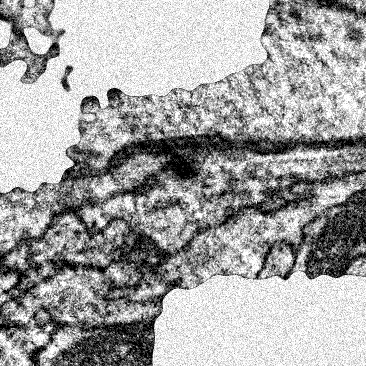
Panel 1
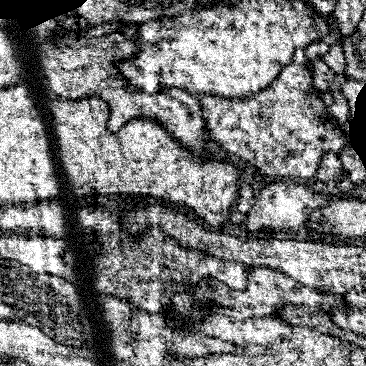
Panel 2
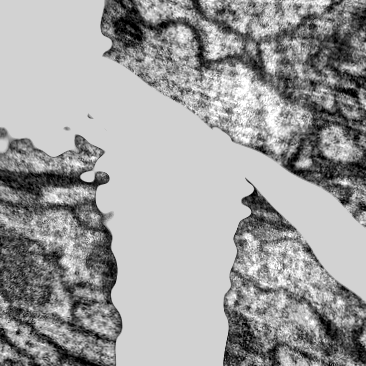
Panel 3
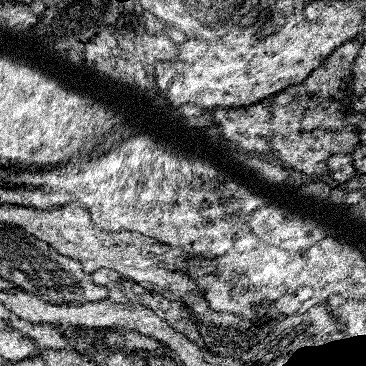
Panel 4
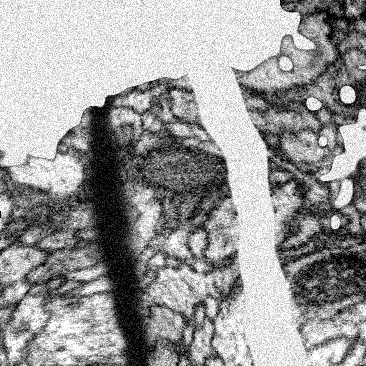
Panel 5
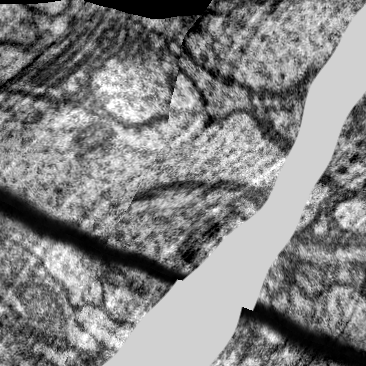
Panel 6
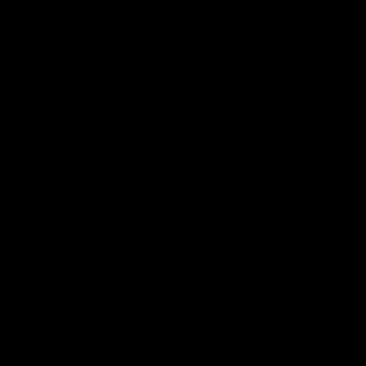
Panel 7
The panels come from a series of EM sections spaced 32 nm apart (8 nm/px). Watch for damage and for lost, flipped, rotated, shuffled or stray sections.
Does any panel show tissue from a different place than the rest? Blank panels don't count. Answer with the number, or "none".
5

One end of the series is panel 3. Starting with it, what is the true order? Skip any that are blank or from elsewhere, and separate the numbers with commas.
3, 6, 4, 1, 2

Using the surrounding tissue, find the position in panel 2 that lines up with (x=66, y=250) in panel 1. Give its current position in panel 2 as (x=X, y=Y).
(x=277, y=299)

